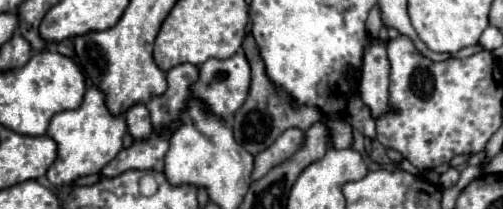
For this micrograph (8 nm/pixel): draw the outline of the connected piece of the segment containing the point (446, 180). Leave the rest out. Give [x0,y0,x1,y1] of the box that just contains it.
[439,168,459,190]

